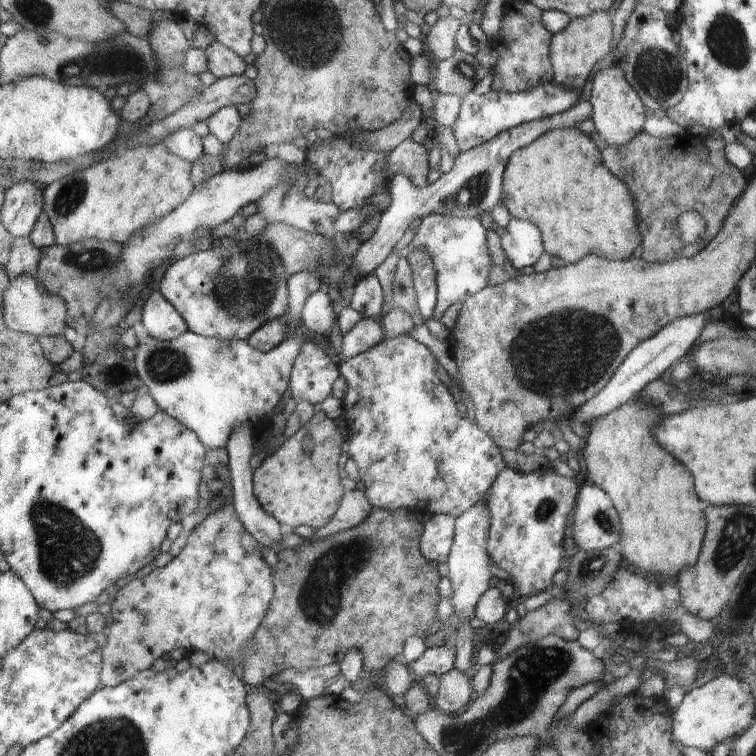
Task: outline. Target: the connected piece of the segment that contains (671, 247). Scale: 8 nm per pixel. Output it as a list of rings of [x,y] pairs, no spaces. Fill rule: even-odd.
[[[641,132],[628,144],[608,145],[602,152],[606,168],[629,187],[636,202],[638,228],[642,233],[640,258],[664,263],[678,256],[691,257],[700,252],[720,231],[738,198],[746,188],[740,169],[730,164],[721,136],[698,137],[686,134],[670,138]],[[684,211],[699,212],[706,219],[706,232],[700,242],[684,245],[673,233],[674,221]]]

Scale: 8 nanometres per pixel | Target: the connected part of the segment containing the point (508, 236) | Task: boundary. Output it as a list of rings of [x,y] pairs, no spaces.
[[[512,217],[508,226],[499,231],[501,247],[510,264],[521,271],[531,271],[544,252],[541,232],[527,220]]]

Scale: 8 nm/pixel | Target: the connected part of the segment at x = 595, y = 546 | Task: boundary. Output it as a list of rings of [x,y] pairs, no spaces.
[[[590,481],[582,485],[571,528],[576,550],[580,551],[601,551],[620,540],[618,512],[598,485]]]

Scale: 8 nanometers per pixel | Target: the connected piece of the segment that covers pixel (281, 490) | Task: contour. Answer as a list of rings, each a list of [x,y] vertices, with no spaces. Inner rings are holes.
[[[323,411],[314,414],[307,426],[312,426],[314,430],[310,454],[304,454],[304,446],[300,444],[300,440],[290,437],[253,472],[255,497],[283,529],[296,530],[301,525],[314,529],[324,527],[338,512],[343,500],[338,462],[344,438],[338,432],[336,424]],[[316,428],[320,432],[316,432]],[[308,468],[312,470],[312,474],[308,474]]]

